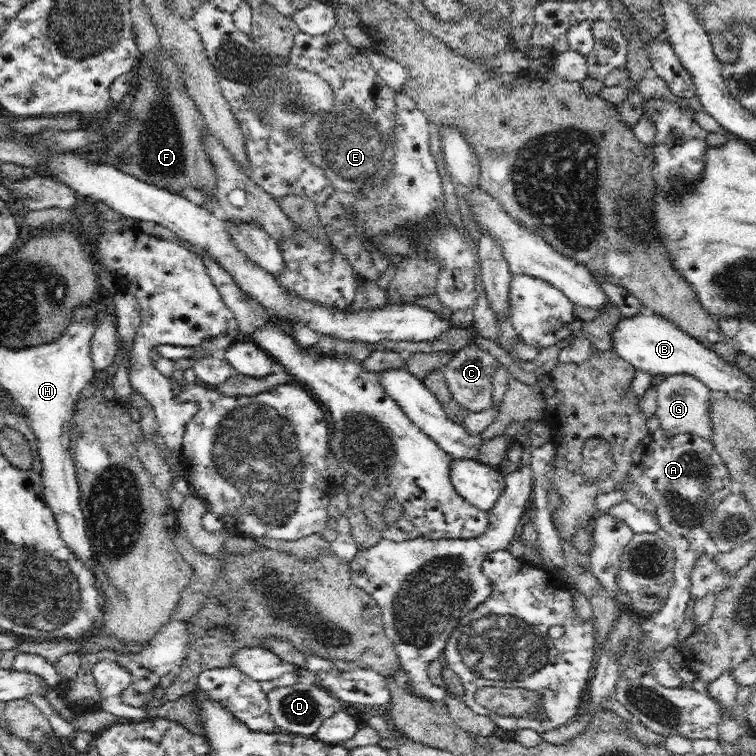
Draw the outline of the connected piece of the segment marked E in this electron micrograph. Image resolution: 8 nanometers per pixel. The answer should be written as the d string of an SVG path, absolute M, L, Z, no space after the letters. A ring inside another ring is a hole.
M334 25L328 32L312 36L298 31L294 37L289 55L284 63L294 68L303 68L308 72L315 72L333 92L333 105L328 113L320 111L310 120L302 123L291 134L297 146L301 146L305 157L324 169L324 176L335 192L346 192L352 198L361 198L360 192L366 188L376 188L386 182L388 174L392 172L394 160L394 126L396 126L396 93L378 76L376 70L366 55L366 47L358 48L348 42L343 33L343 26Z

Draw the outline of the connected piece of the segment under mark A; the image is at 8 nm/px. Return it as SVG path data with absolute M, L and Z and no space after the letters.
M661 426L652 434L648 433L643 441L634 447L631 454L633 466L629 472L632 479L636 482L637 488L648 495L656 503L656 517L660 528L665 530L674 542L674 551L676 562L673 566L674 586L668 594L664 606L657 611L656 616L642 623L642 644L640 649L642 653L650 651L659 651L668 645L678 644L676 635L678 628L684 623L689 615L692 598L690 592L690 575L695 566L696 557L704 552L704 544L710 538L710 528L712 528L712 516L718 504L732 492L732 480L729 470L721 456L714 450L710 440L698 436L694 433L680 433L677 435L668 435L666 429Z

